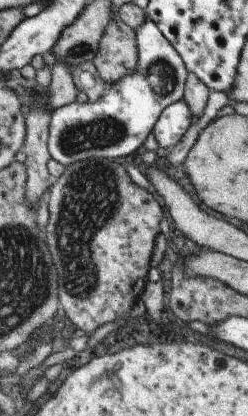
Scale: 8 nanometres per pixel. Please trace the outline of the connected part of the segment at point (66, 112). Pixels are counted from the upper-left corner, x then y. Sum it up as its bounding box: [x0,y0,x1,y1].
[47,17,187,166]

